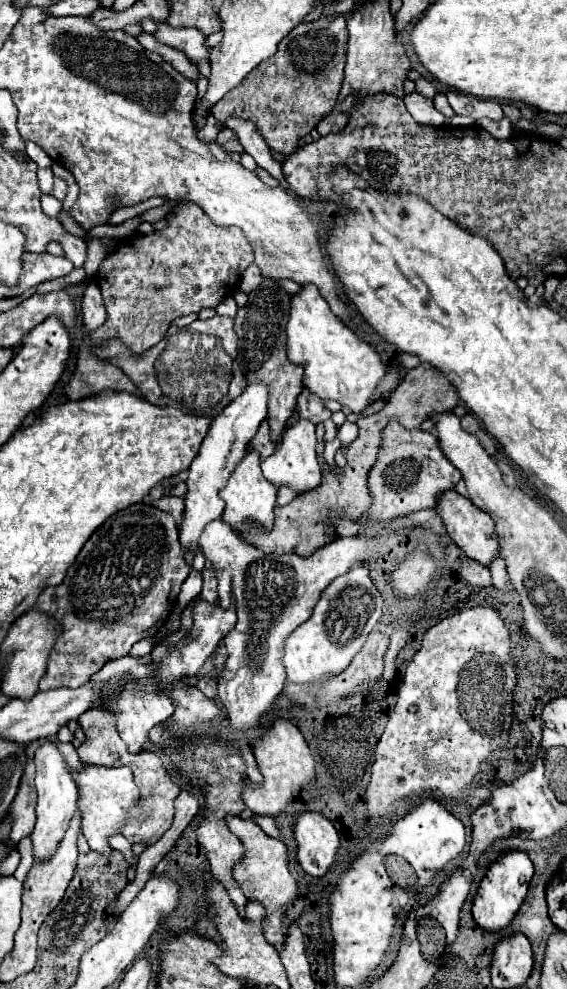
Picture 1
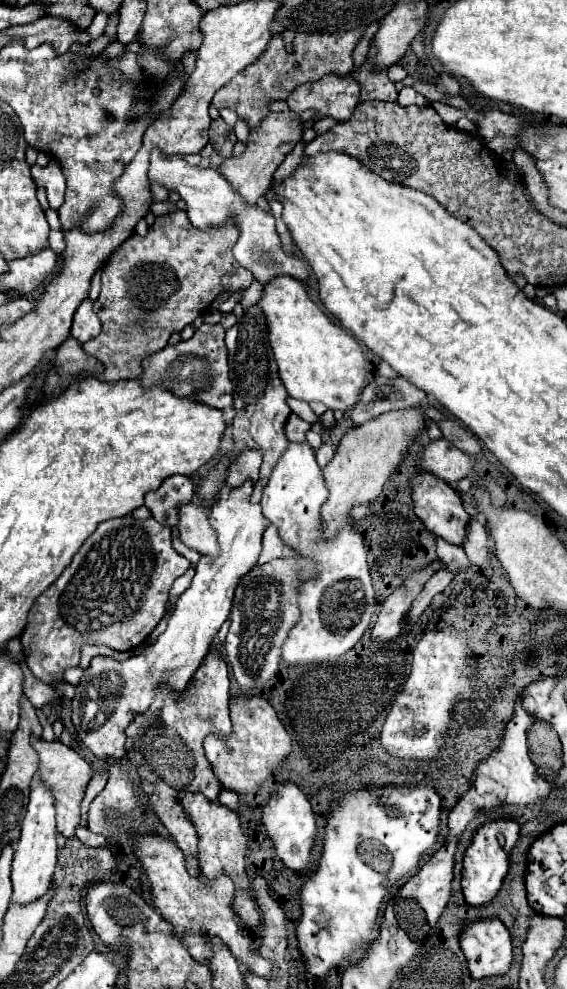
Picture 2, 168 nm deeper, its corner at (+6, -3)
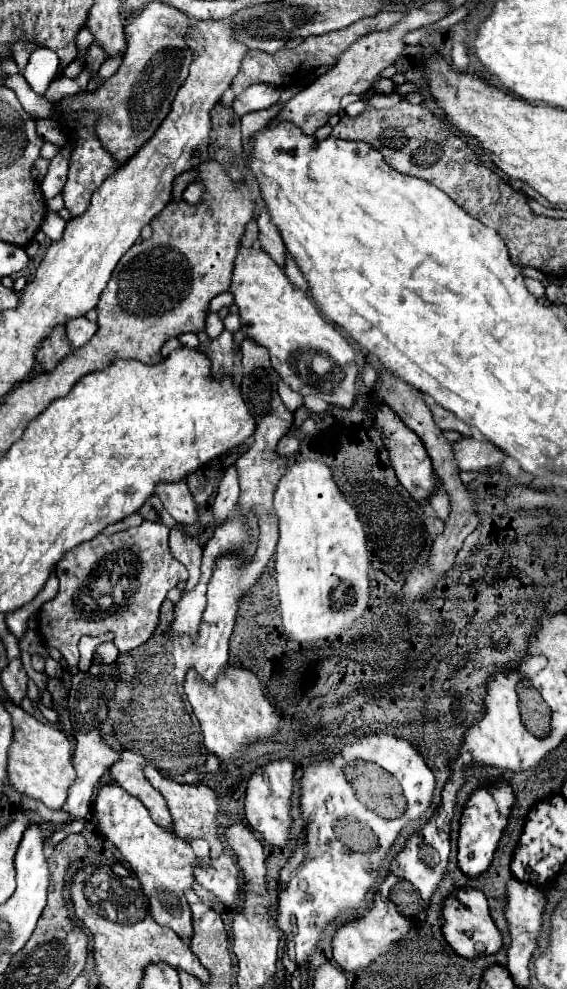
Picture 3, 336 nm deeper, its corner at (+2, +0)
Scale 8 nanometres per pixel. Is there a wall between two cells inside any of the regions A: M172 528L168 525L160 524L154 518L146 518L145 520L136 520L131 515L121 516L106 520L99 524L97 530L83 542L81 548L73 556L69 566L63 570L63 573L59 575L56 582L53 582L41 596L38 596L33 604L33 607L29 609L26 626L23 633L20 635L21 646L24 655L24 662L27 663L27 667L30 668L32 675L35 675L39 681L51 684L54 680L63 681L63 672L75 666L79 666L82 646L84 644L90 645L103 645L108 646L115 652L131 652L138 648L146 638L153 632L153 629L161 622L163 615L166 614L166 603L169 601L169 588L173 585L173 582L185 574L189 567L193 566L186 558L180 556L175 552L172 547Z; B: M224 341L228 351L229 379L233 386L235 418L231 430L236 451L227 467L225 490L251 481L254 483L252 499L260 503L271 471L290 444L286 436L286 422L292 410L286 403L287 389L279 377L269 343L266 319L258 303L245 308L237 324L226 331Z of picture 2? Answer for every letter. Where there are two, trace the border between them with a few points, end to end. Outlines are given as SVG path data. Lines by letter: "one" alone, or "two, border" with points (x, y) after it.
A: one
B: two, border (236, 455), (247, 449), (256, 449), (262, 455), (259, 473), (257, 479), (253, 482)

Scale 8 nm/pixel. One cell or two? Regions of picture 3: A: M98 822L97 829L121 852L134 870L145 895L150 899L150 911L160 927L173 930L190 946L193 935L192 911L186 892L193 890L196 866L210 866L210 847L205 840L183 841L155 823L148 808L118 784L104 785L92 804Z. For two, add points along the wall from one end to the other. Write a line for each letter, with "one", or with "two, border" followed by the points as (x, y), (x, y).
A: one

